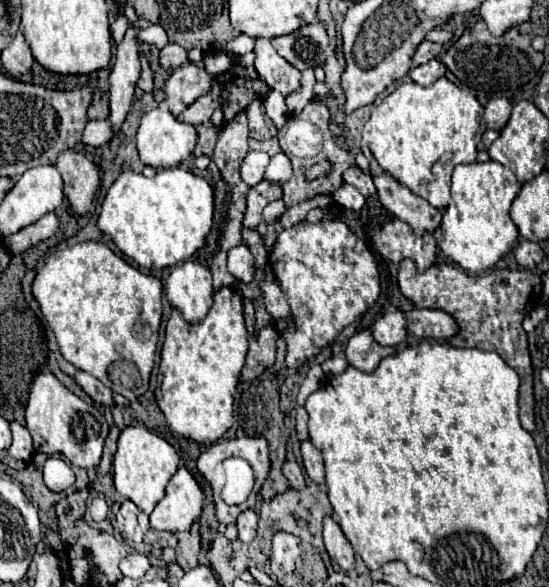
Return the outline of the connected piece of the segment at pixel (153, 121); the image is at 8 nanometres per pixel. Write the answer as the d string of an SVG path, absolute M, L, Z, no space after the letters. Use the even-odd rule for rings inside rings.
M154 108L154 110L150 110L150 112L146 112L142 116L136 140L138 140L140 160L146 166L152 166L152 168L172 168L172 166L178 166L184 158L188 158L194 152L194 146L196 146L196 140L198 140L198 132L196 132L196 128L192 124L178 122L170 114L170 110Z

